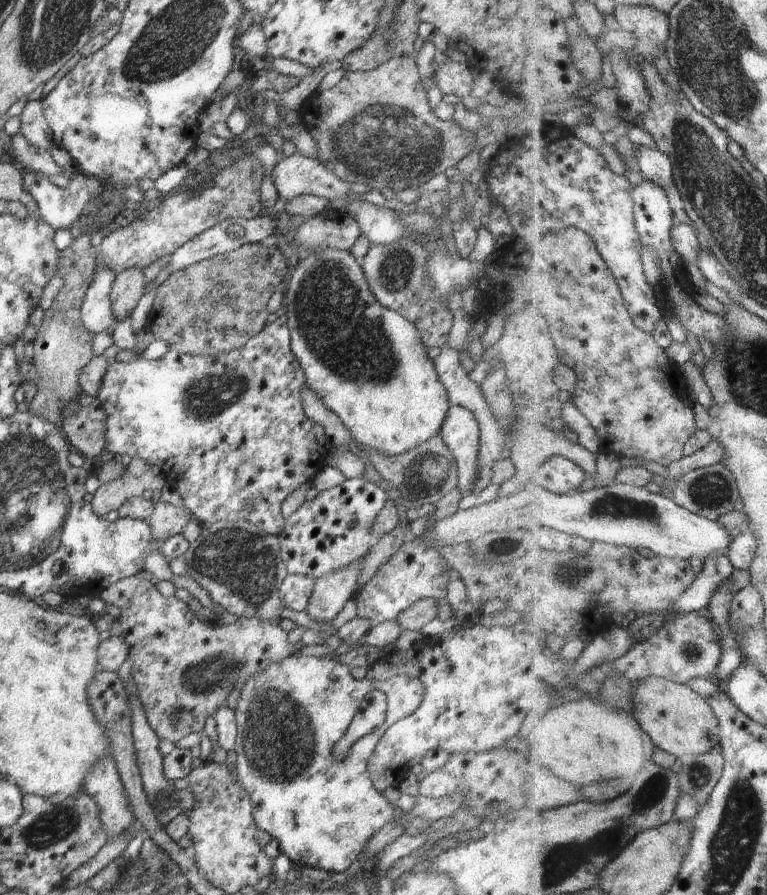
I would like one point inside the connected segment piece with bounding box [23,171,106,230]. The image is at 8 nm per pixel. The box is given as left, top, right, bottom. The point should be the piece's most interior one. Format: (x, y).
(59, 207)

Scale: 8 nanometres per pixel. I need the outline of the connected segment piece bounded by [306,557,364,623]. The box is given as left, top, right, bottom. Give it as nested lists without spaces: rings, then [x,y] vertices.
[[[364,557],[347,568],[314,580],[315,586],[306,612],[315,622],[332,622],[346,602],[354,598],[363,559]]]

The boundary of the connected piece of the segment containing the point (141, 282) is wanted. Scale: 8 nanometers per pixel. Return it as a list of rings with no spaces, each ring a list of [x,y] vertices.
[[[131,267],[116,274],[109,297],[116,320],[130,318],[145,293],[146,284],[143,272],[138,267]]]

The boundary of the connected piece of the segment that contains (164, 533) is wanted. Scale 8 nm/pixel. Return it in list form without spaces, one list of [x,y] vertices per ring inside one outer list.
[[[166,500],[159,501],[154,506],[152,517],[147,524],[156,541],[166,541],[172,539],[172,536],[181,535],[189,520],[190,512],[186,508],[173,506]]]

